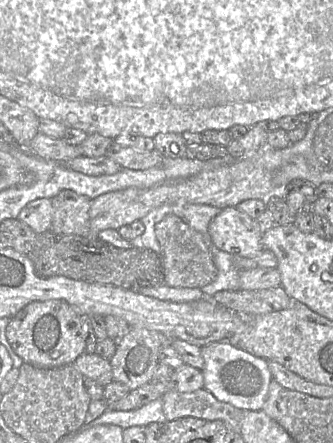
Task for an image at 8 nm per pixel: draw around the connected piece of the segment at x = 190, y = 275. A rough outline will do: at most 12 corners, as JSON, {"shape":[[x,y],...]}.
{"shape":[[181,218],[156,224],[166,286],[202,289],[218,269]]}

